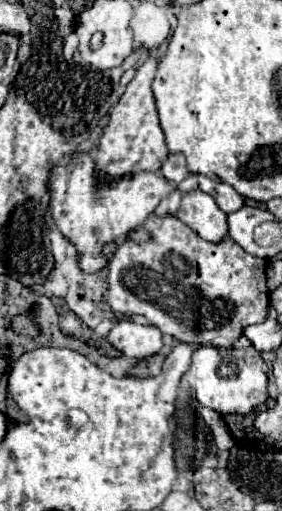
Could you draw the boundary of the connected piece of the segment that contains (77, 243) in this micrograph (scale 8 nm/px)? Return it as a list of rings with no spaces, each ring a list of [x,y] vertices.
[[[78,153],[74,157],[68,157],[66,161],[58,163],[52,169],[52,175],[48,179],[48,191],[50,191],[50,213],[60,229],[60,233],[78,249],[78,267],[84,273],[98,273],[108,265],[108,255],[102,253],[102,247],[108,243],[118,241],[120,237],[126,237],[130,231],[142,225],[142,221],[154,213],[156,205],[162,201],[162,197],[170,195],[174,191],[174,185],[164,179],[162,175],[156,173],[136,173],[136,175],[122,175],[114,177],[110,183],[100,185],[102,173],[96,171],[94,157],[88,153]]]

